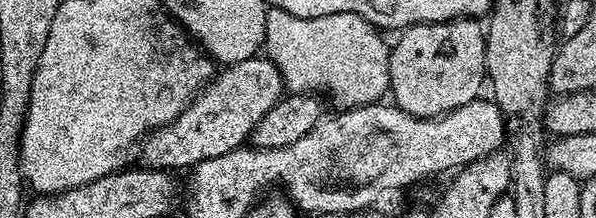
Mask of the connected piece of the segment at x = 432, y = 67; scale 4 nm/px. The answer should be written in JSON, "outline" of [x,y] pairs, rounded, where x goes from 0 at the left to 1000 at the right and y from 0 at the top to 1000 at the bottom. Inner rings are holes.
{"outline":[[[772,83],[732,110],[693,110],[668,151],[669,188],[654,206],[654,454],[661,491],[718,550],[745,532],[767,486],[805,454],[817,367],[814,128],[802,87]]]}

